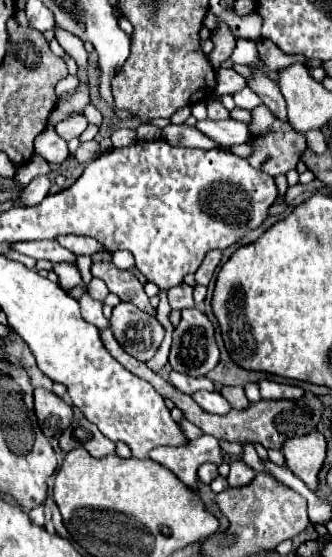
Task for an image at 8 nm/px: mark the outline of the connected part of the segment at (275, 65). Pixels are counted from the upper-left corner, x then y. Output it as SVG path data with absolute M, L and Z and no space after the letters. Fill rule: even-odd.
M260 39L257 49L263 62L274 71L286 68L293 63L304 63L307 59L303 55L286 55L267 39Z

